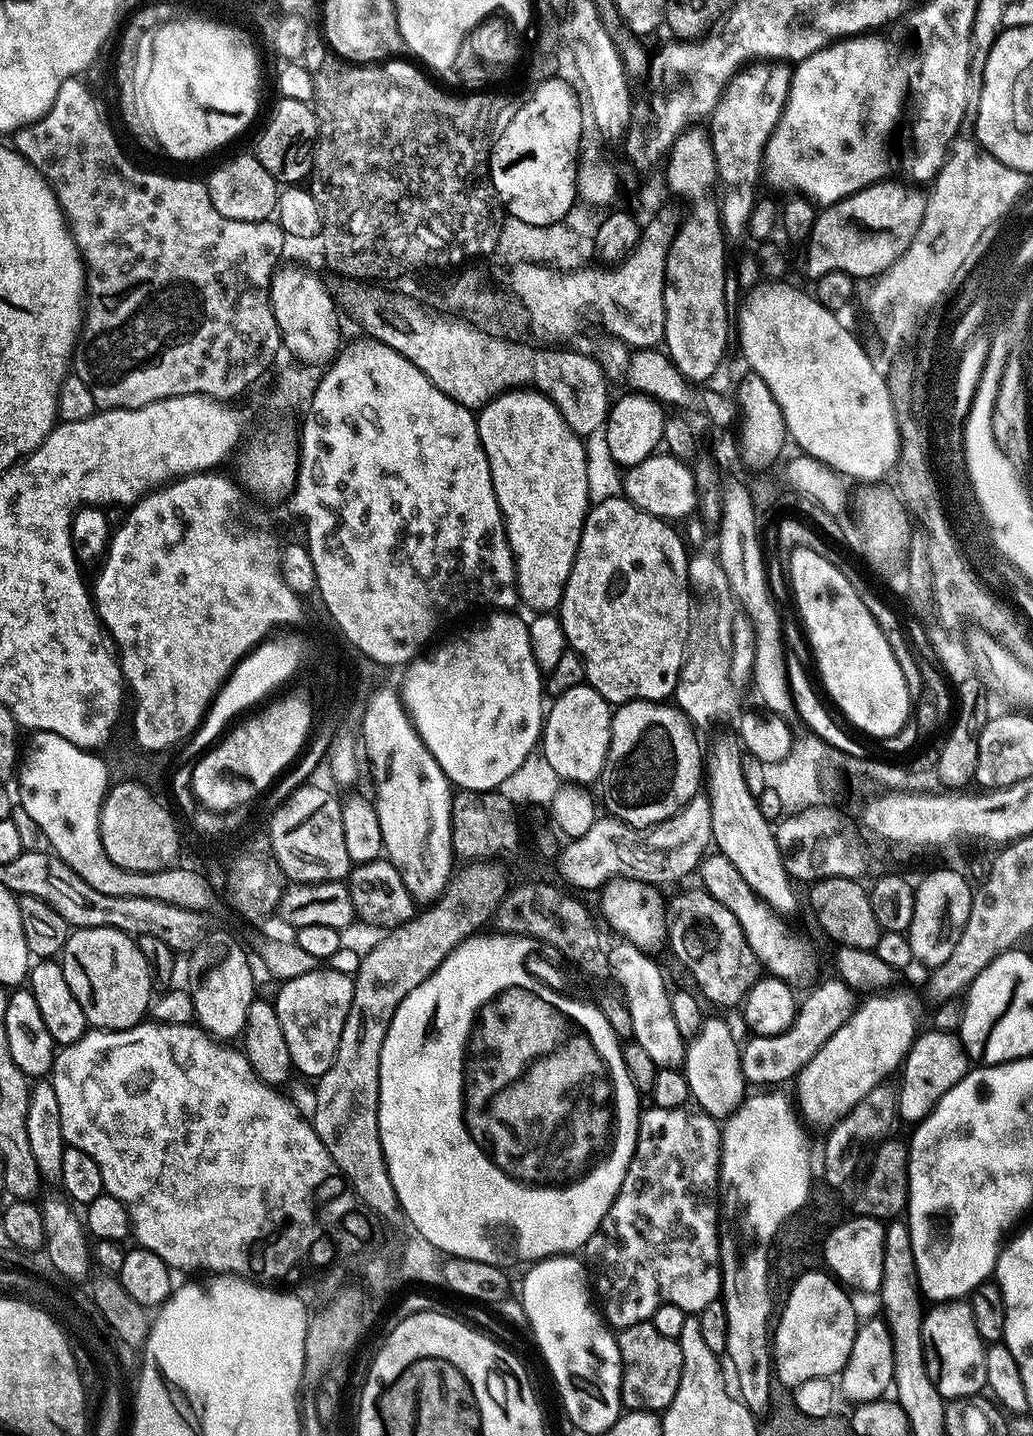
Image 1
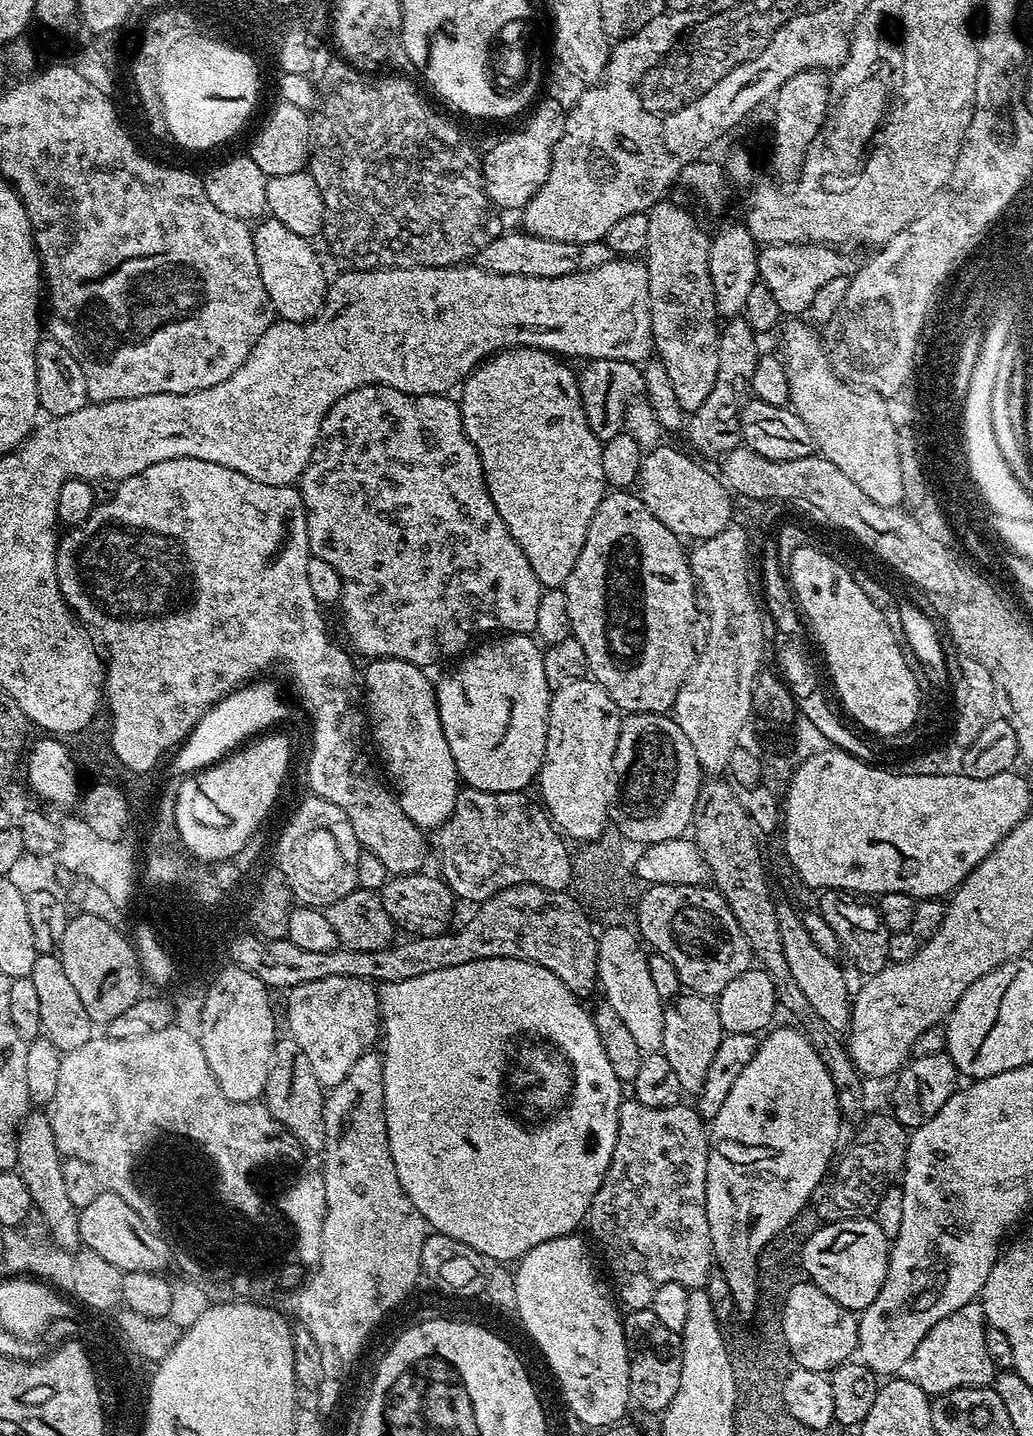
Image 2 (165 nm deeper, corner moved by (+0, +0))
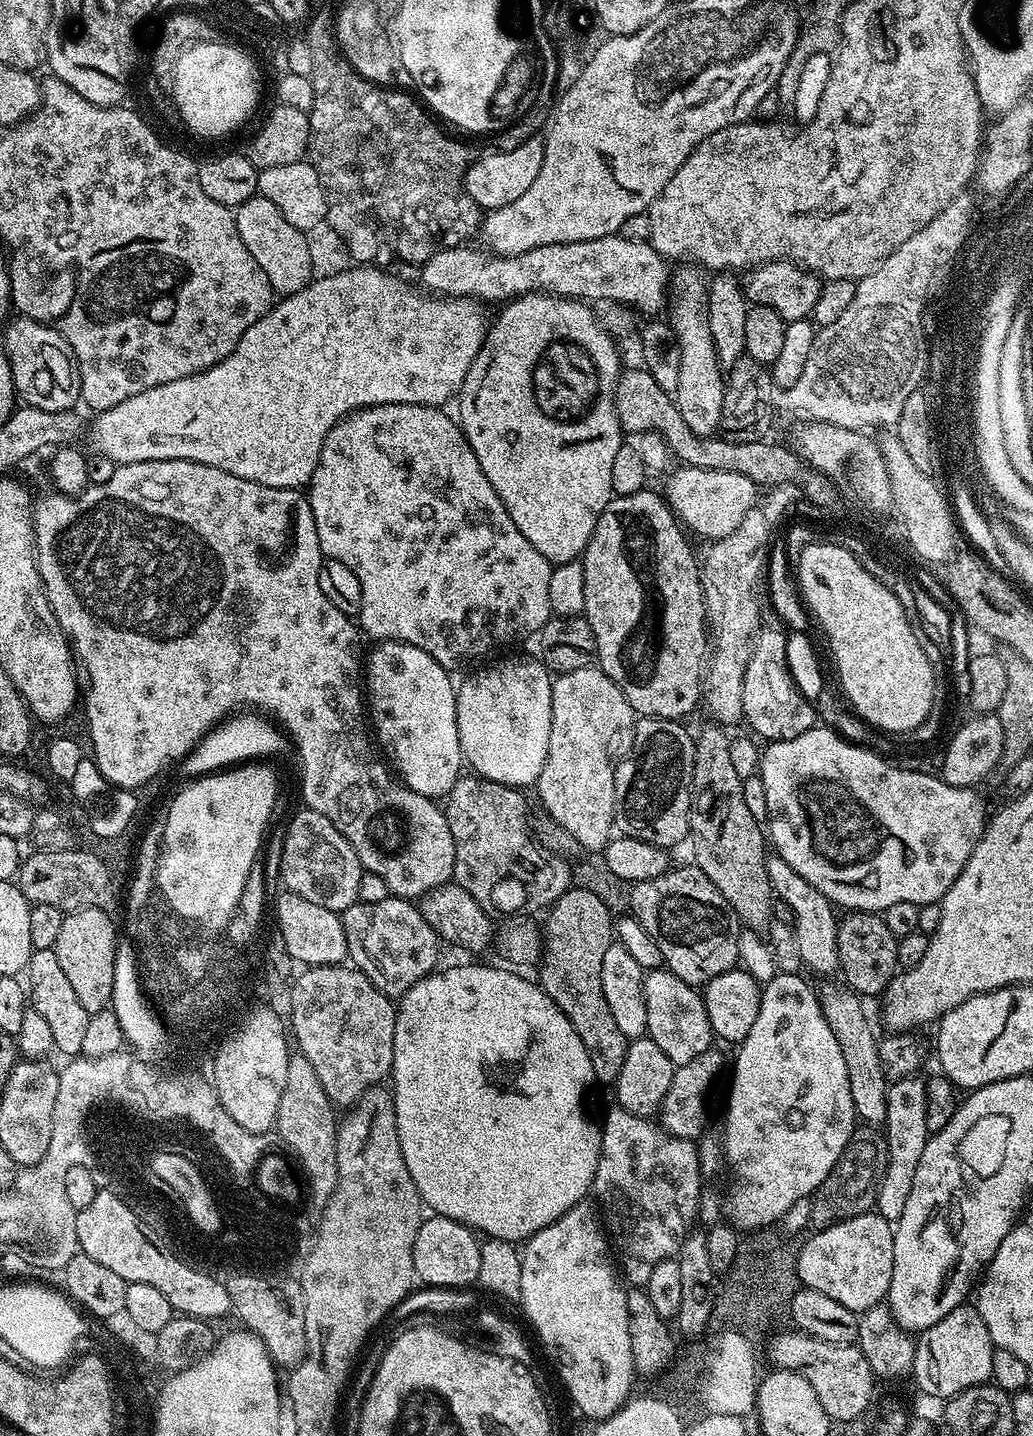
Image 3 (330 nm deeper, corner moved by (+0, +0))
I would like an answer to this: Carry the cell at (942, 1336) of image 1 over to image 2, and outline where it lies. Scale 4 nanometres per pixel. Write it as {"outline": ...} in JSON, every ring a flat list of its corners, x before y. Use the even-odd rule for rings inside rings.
{"outline":[[973,1302,958,1306,954,1314,946,1314,946,1318,942,1318,942,1322,934,1325,926,1338,918,1342,918,1350,911,1358,911,1375,916,1384,932,1398,959,1388,982,1388,991,1385,998,1370,994,1362,990,1362,990,1354,986,1354,985,1327,983,1303]]}

